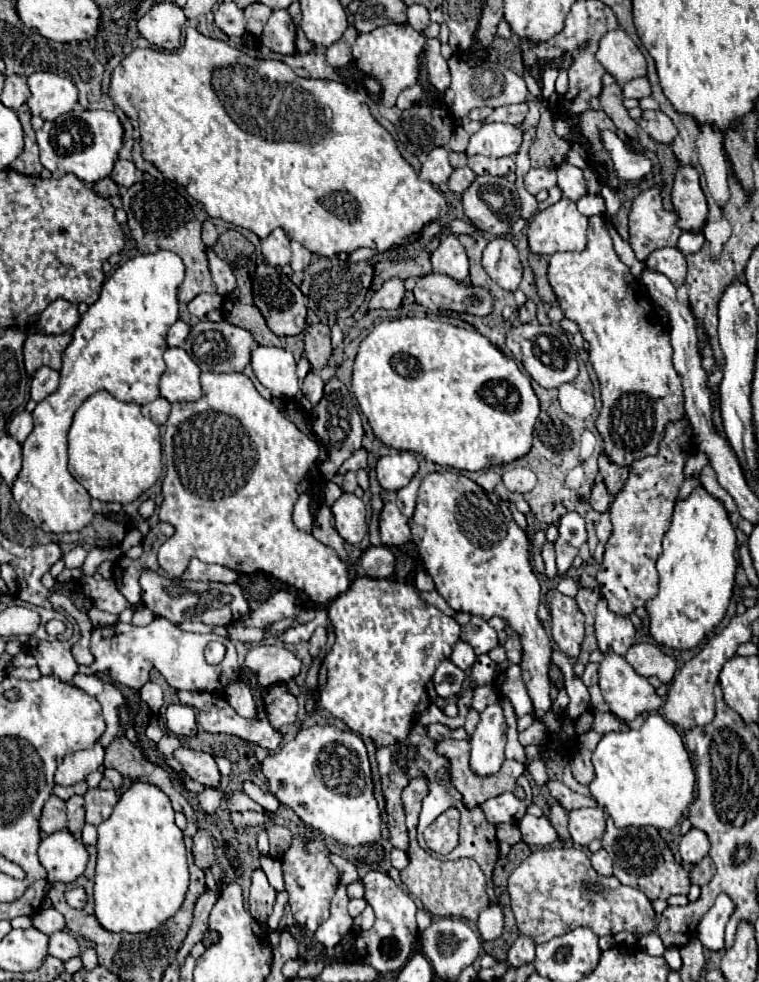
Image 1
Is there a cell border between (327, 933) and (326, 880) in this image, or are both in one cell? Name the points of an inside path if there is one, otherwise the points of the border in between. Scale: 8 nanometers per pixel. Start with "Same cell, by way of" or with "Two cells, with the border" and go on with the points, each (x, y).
Two cells, with the border (314, 933), (321, 923), (329, 919), (330, 906), (340, 884)

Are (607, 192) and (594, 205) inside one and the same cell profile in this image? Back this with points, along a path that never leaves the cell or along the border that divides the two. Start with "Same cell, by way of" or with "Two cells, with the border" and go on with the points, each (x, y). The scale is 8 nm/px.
Two cells, with the border (600, 194), (603, 196), (606, 205), (606, 213), (604, 216)

